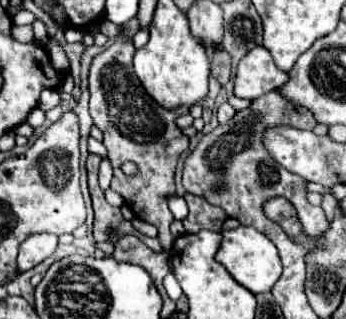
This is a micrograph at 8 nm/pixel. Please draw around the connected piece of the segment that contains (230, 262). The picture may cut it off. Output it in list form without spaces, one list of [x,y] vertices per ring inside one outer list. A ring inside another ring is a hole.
[[[239,226],[235,230],[225,230],[223,242],[221,242],[221,248],[219,248],[215,260],[219,264],[223,264],[227,268],[227,272],[253,294],[269,292],[281,276],[281,260],[279,260],[275,244],[251,226]]]

